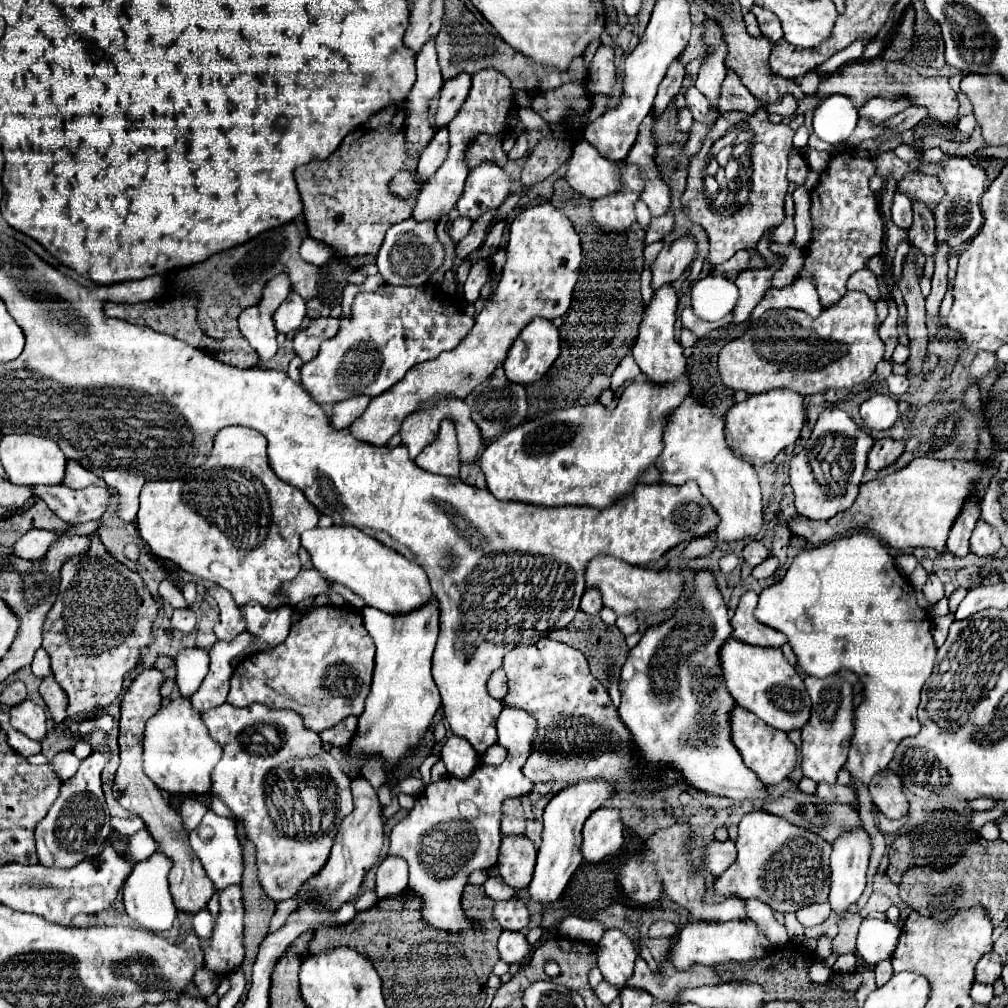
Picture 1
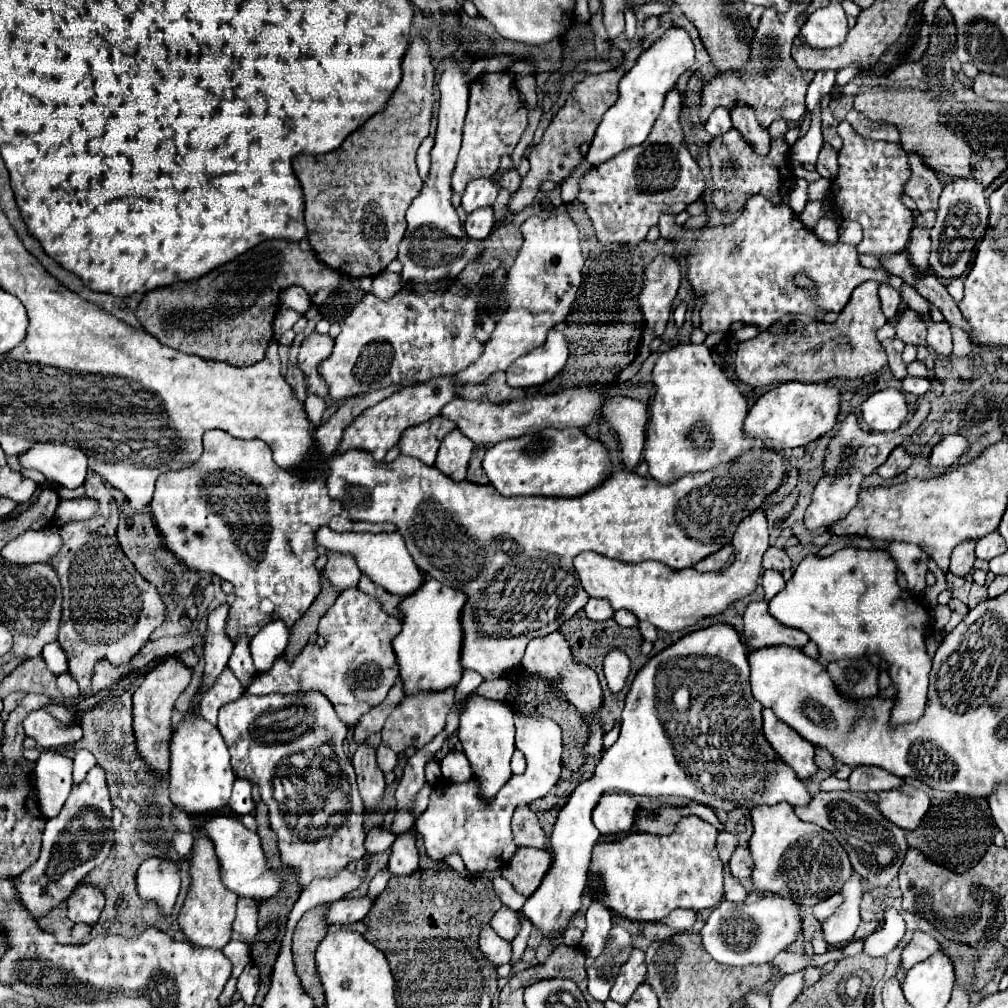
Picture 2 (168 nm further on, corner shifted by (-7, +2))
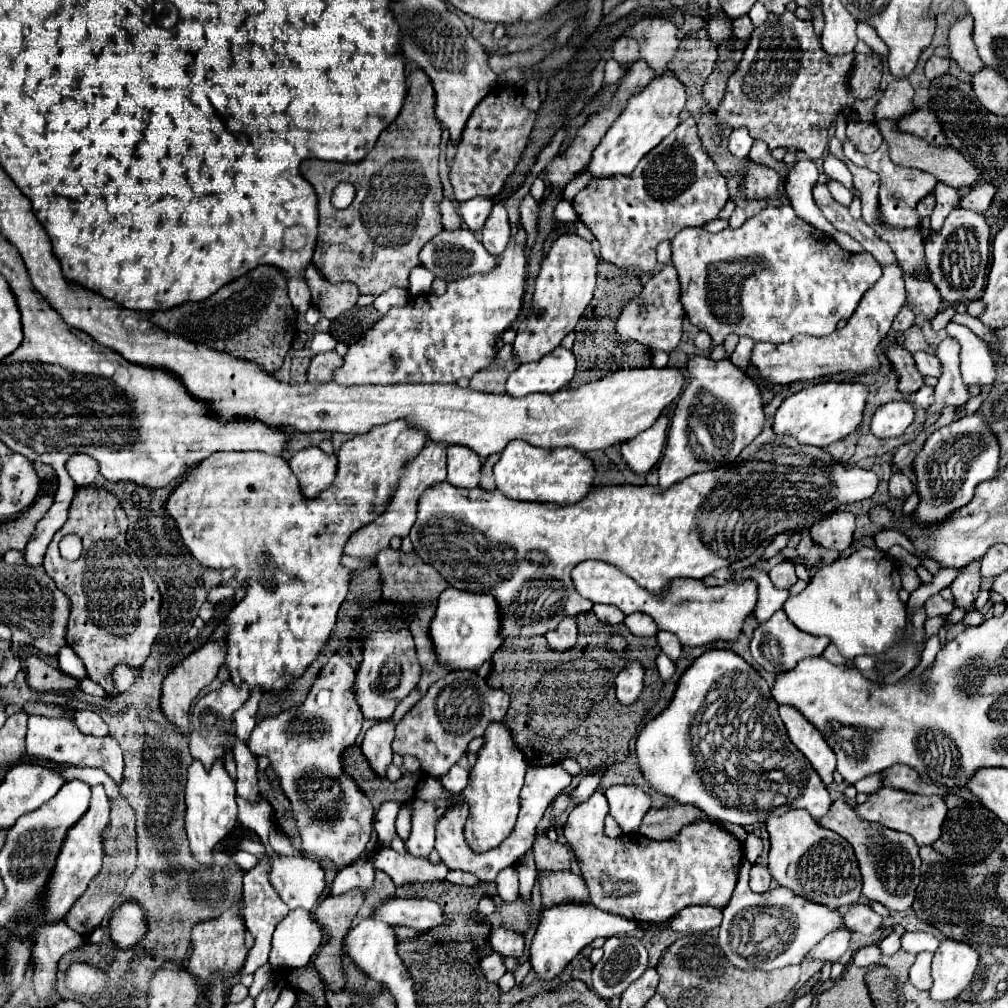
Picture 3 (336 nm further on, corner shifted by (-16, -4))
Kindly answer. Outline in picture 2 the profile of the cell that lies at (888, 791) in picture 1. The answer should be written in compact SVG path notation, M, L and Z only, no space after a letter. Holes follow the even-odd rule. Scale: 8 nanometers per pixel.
M901 784L899 788L879 792L879 802L877 802L881 814L897 824L903 830L915 830L929 810L931 802L925 792L911 784Z

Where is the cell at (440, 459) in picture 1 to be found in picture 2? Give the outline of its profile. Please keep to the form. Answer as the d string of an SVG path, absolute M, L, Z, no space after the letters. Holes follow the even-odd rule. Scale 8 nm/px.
M453 428L443 440L441 448L437 452L435 466L449 478L453 480L465 480L467 474L467 464L473 452L473 442L459 432L459 428Z

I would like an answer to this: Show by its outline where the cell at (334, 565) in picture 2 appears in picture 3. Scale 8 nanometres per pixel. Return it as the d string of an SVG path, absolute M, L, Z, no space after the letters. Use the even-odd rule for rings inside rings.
M430 442L408 466L406 470L402 472L400 476L400 484L394 492L394 498L388 506L388 510L384 514L380 514L380 518L376 518L372 524L360 528L346 544L346 554L348 556L354 556L354 558L376 558L376 554L384 548L390 546L390 538L392 536L408 536L410 528L414 526L416 522L416 508L418 508L418 500L420 496L424 494L424 490L428 490L430 486L438 484L438 482L444 482L446 480L446 462L444 462L444 450L446 450L448 444L434 444Z

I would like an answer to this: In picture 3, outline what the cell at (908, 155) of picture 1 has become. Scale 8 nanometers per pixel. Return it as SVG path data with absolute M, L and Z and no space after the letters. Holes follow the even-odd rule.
M954 208L942 228L932 232L924 240L924 252L928 260L928 272L932 284L938 288L942 302L948 304L968 304L978 300L986 286L986 268L988 268L988 246L990 246L990 228L982 214L972 210Z

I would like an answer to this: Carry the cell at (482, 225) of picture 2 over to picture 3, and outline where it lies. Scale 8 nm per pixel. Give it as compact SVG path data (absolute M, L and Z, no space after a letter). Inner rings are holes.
M498 202L494 204L490 218L482 228L482 244L492 256L498 256L508 246L508 242L510 242L508 214L504 210L504 204Z

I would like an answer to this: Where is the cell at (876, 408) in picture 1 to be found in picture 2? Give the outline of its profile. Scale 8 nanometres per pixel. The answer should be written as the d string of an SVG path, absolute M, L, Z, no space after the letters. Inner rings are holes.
M885 388L871 394L863 402L861 410L863 410L863 420L875 432L897 430L907 416L905 396L895 388Z

